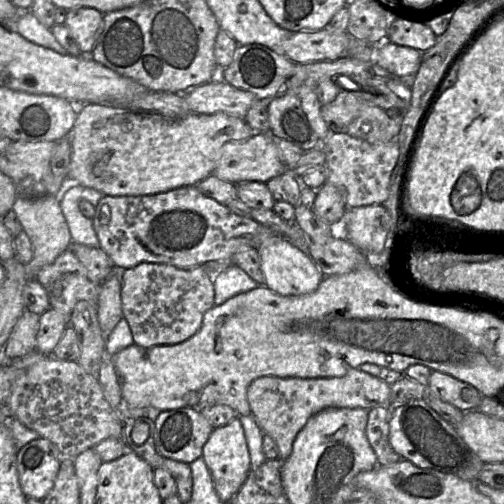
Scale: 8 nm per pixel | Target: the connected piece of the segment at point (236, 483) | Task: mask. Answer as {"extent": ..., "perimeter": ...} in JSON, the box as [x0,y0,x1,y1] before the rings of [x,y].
{"extent":[201,415,251,503],"perimeter":[[[239,415],[227,425],[213,429],[203,446],[201,457],[212,476],[214,488],[220,500],[223,503],[231,501],[241,489],[251,470],[250,455]]]}

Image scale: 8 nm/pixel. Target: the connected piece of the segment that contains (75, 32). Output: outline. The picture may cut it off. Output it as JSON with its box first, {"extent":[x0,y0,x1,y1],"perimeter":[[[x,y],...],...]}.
{"extent":[65,8,103,55],"perimeter":[[[75,8],[67,12],[65,23],[82,55],[91,55],[103,31],[103,14],[95,8]]]}

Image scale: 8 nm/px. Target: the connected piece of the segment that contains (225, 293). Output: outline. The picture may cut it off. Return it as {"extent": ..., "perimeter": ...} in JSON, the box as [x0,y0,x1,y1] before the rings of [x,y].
{"extent":[213,263,259,305],"perimeter":[[[220,263],[213,277],[214,304],[221,305],[237,294],[255,289],[259,284],[232,263]]]}

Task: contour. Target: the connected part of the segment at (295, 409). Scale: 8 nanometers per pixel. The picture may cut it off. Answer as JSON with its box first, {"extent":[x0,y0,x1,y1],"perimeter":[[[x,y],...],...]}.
{"extent":[247,369,390,461],"perimeter":[[[351,369],[342,377],[332,378],[278,378],[259,377],[247,388],[247,401],[251,415],[264,434],[271,436],[279,449],[278,459],[285,461],[292,452],[297,434],[315,414],[328,408],[363,408],[371,410],[390,406],[390,385],[379,377],[360,369]]]}

